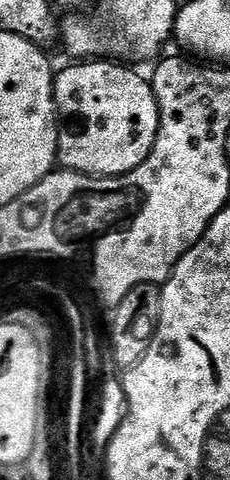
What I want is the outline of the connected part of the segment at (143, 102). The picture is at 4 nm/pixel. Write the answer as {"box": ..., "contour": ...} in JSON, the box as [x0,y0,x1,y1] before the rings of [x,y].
{"box":[55,59,159,177],"contour":[[[87,59],[71,64],[75,65],[67,65],[55,73],[55,110],[59,112],[58,164],[64,170],[88,173],[91,177],[120,177],[122,173],[133,171],[145,163],[159,138],[159,104],[150,80],[134,73],[131,70],[134,68],[111,59]]]}

